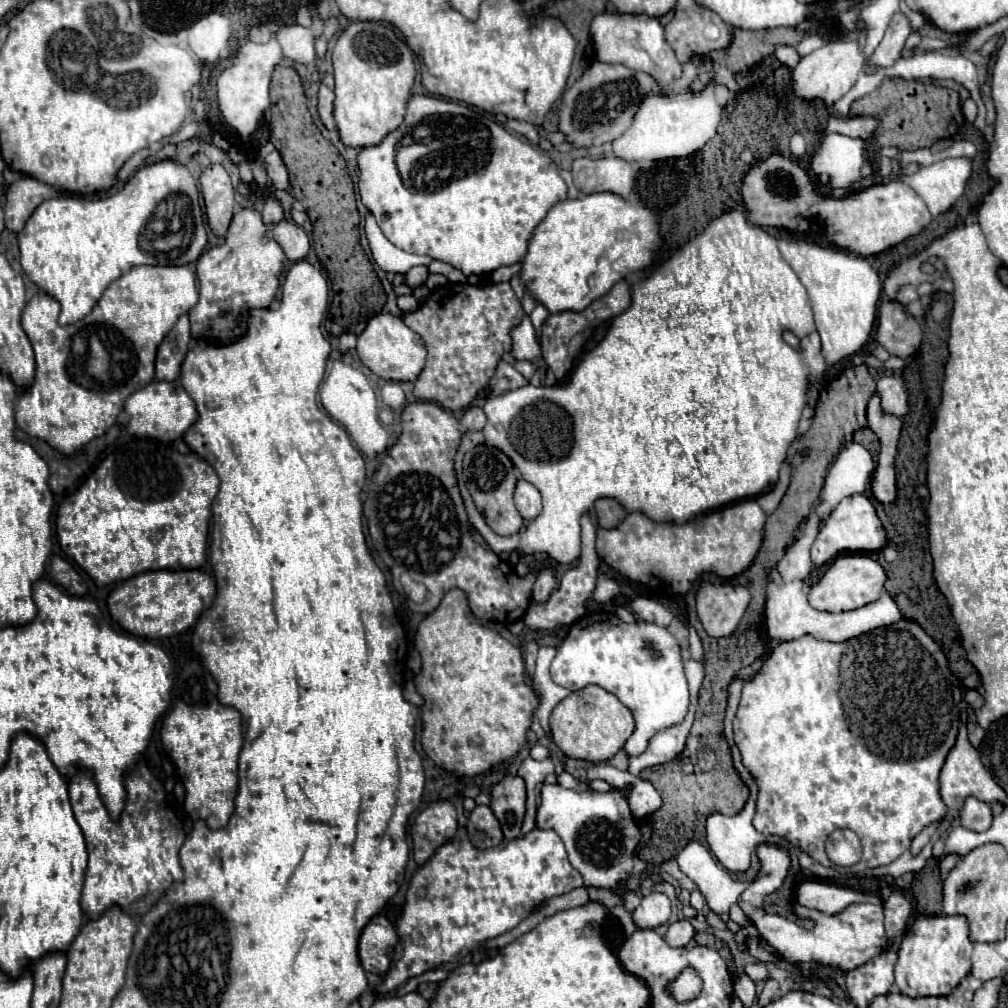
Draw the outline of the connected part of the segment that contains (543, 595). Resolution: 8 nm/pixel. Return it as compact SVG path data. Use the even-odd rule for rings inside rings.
M542 567L540 569L540 575L534 583L534 589L532 589L532 601L536 603L546 603L550 593L554 591L556 587L556 579L554 579L554 573L548 569L548 567Z

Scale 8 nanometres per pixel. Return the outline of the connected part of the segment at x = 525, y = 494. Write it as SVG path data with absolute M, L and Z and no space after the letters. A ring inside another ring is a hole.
M520 479L516 483L514 503L516 503L516 509L520 511L520 515L524 519L528 519L528 521L534 519L534 517L538 517L540 511L542 511L542 499L540 499L538 489L532 483L524 481L524 479Z

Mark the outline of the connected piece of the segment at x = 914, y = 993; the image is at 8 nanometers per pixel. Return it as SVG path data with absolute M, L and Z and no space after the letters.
M918 917L906 929L900 943L898 961L894 967L896 985L900 993L908 997L948 995L960 983L960 979L970 973L970 953L972 941L968 937L968 923L964 917Z

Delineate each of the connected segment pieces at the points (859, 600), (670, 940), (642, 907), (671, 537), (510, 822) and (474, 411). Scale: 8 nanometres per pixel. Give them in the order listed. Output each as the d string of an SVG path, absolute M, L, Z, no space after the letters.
M862 553L838 555L830 565L830 569L822 575L822 579L810 587L808 601L812 603L812 607L820 611L832 611L832 613L852 611L876 601L884 589L884 581L886 581L886 573L882 565L872 557Z
M676 921L668 927L664 941L676 949L676 947L686 947L692 937L694 937L694 927L690 925L690 921Z
M648 893L642 897L640 905L634 909L632 919L640 929L654 929L664 925L670 917L670 899L664 893Z
M754 499L700 515L684 525L652 523L642 513L630 513L616 529L608 531L598 527L596 551L608 565L632 581L648 583L648 577L654 577L664 583L670 593L686 595L700 573L716 573L720 577L742 573L760 549L764 521L766 515Z
M504 775L490 791L490 809L502 825L506 839L520 835L520 825L526 807L526 787L524 779L518 775Z
M468 407L460 419L462 427L468 429L468 431L474 431L474 429L482 429L486 425L486 415L480 407Z

